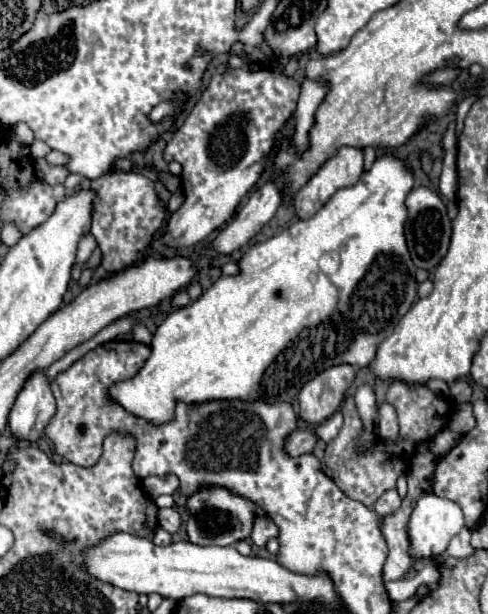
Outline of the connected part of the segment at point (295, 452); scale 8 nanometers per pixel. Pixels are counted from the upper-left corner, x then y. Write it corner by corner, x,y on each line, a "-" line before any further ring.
309,428
305,430
295,430
289,438
287,438
287,444
285,444
285,450
287,454
291,456
299,456
299,454
307,454
307,452
313,452
313,448
317,446
317,434

